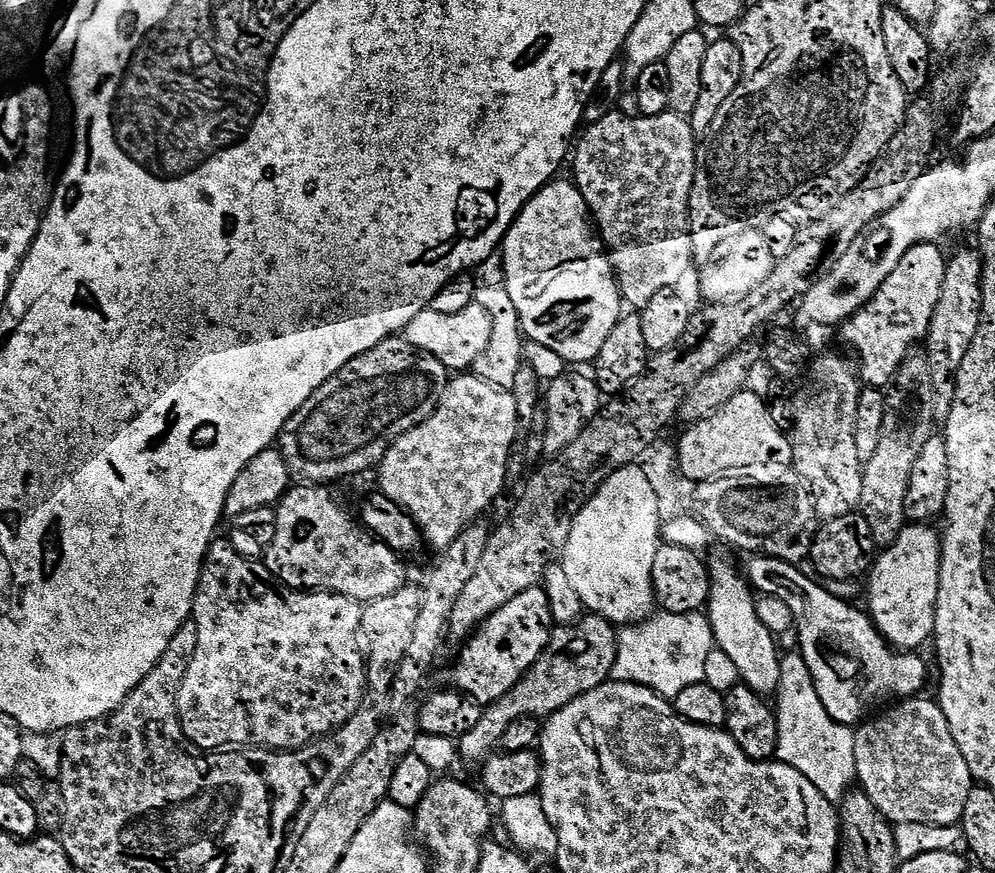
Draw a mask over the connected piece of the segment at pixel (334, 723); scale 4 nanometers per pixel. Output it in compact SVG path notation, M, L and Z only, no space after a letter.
M223 538L217 539L204 561L191 619L196 625L196 657L176 699L182 730L205 752L233 746L294 752L327 738L342 727L366 699L368 669L362 651L362 608L349 596L297 590L280 583L267 563L247 560Z

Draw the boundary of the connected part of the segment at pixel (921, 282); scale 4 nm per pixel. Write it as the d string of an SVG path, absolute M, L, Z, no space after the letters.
M933 242L911 248L876 295L851 317L852 329L848 332L848 340L864 351L862 380L867 387L869 384L872 388L887 389L915 349L912 347L919 340L920 343L927 341L948 269L946 256L944 260L940 247L939 243Z

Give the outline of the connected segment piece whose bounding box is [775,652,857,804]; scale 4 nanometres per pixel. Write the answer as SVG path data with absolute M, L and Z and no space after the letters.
M787 653L781 659L777 698L779 732L775 759L798 770L828 801L841 803L857 781L855 731L851 725L834 722L830 718L814 686L814 678L803 653Z

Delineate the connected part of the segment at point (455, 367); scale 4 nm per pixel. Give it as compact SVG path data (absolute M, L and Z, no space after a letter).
M478 303L471 304L462 314L438 314L431 310L420 313L402 336L411 347L420 352L429 352L453 373L460 374L471 369L492 344L492 313Z

